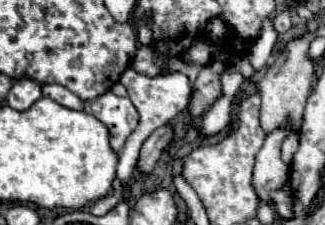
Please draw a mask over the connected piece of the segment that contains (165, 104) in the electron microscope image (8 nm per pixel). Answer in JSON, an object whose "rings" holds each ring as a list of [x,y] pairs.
{"rings":[[[127,68],[123,74],[121,74],[121,80],[119,80],[127,92],[129,92],[129,98],[131,102],[135,104],[135,108],[139,110],[139,126],[137,130],[127,138],[127,144],[125,148],[121,150],[119,154],[119,166],[117,166],[117,178],[121,178],[123,182],[127,182],[133,174],[133,168],[137,164],[137,158],[139,158],[139,150],[141,150],[141,144],[143,140],[159,126],[167,124],[171,118],[175,118],[181,110],[187,108],[189,104],[189,98],[191,98],[191,84],[189,84],[189,78],[181,72],[177,74],[167,74],[167,76],[157,76],[157,78],[149,78],[149,76],[143,76],[143,74],[137,74],[135,70]]]}

